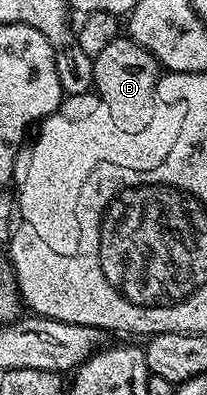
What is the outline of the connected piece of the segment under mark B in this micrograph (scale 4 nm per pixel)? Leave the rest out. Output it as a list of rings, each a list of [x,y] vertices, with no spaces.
[[[118,38],[110,42],[110,46],[104,47],[102,54],[95,56],[93,62],[95,95],[106,102],[110,118],[114,118],[114,122],[121,126],[146,126],[152,121],[161,75],[162,69],[154,54],[130,38]]]

